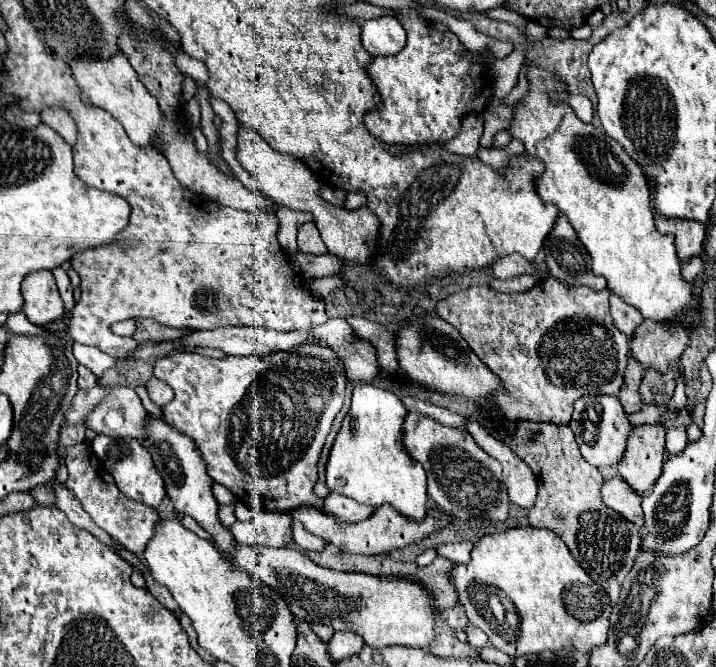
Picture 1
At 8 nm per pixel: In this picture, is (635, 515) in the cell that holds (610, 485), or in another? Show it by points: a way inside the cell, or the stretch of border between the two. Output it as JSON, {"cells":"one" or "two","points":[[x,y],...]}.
{"cells":"one","points":[[625,500]]}

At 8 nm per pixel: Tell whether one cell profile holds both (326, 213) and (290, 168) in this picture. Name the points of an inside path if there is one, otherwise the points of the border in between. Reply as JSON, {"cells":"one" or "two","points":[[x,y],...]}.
{"cells":"one","points":[[303,194]]}

